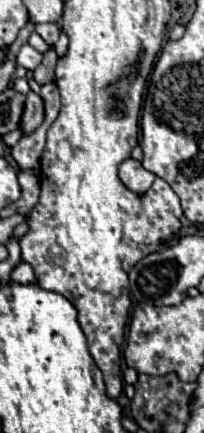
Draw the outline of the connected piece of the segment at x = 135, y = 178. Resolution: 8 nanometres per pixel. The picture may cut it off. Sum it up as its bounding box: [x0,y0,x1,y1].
[119,158,155,192]

